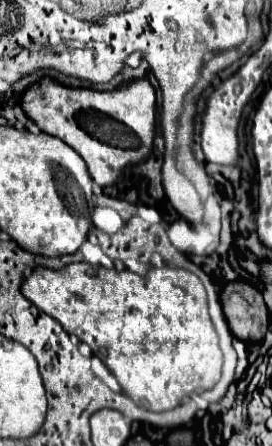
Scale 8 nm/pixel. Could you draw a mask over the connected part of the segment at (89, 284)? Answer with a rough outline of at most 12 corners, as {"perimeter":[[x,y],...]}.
{"perimeter":[[35,267],[21,293],[139,407],[221,377],[197,275]]}

